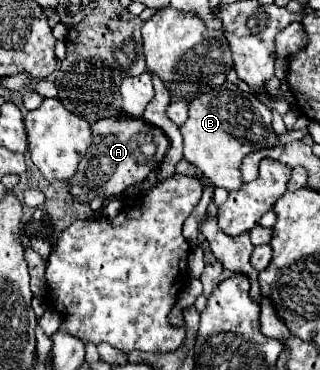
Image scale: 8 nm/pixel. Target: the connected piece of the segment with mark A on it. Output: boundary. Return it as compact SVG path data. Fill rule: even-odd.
M107 118L97 120L91 126L93 144L89 146L87 154L83 156L77 174L69 182L69 192L79 202L91 202L99 192L105 196L117 196L127 186L139 184L147 178L149 172L161 166L165 152L169 148L169 138L165 132L141 118Z

